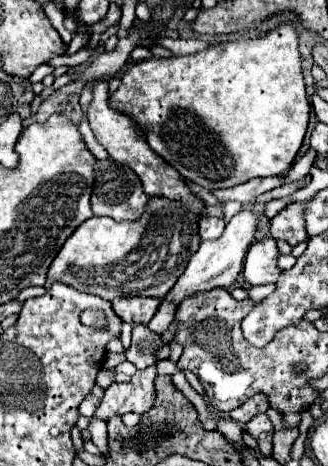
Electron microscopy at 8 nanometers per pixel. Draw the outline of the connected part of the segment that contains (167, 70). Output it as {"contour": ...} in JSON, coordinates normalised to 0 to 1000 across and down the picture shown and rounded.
{"contour":[[[863,47],[790,82],[643,94],[576,120],[412,133],[375,159],[363,193],[332,210],[332,227],[375,245],[399,245],[454,296],[466,326],[558,382],[631,408],[704,403],[771,382],[857,378],[887,361],[918,318],[948,236],[930,206],[899,56],[893,47]]]}

